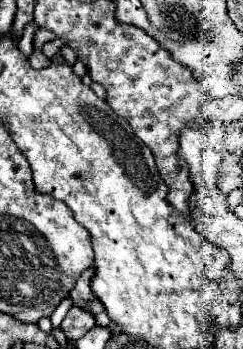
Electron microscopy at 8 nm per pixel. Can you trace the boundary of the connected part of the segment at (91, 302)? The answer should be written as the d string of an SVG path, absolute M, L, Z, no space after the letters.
M93 268L85 270L85 272L77 278L77 282L75 282L69 298L71 298L73 304L79 306L81 310L97 316L99 312L105 312L105 306L101 304L101 300L97 300L97 296L93 294L93 290L91 290L91 286L89 286L91 276L93 276Z

